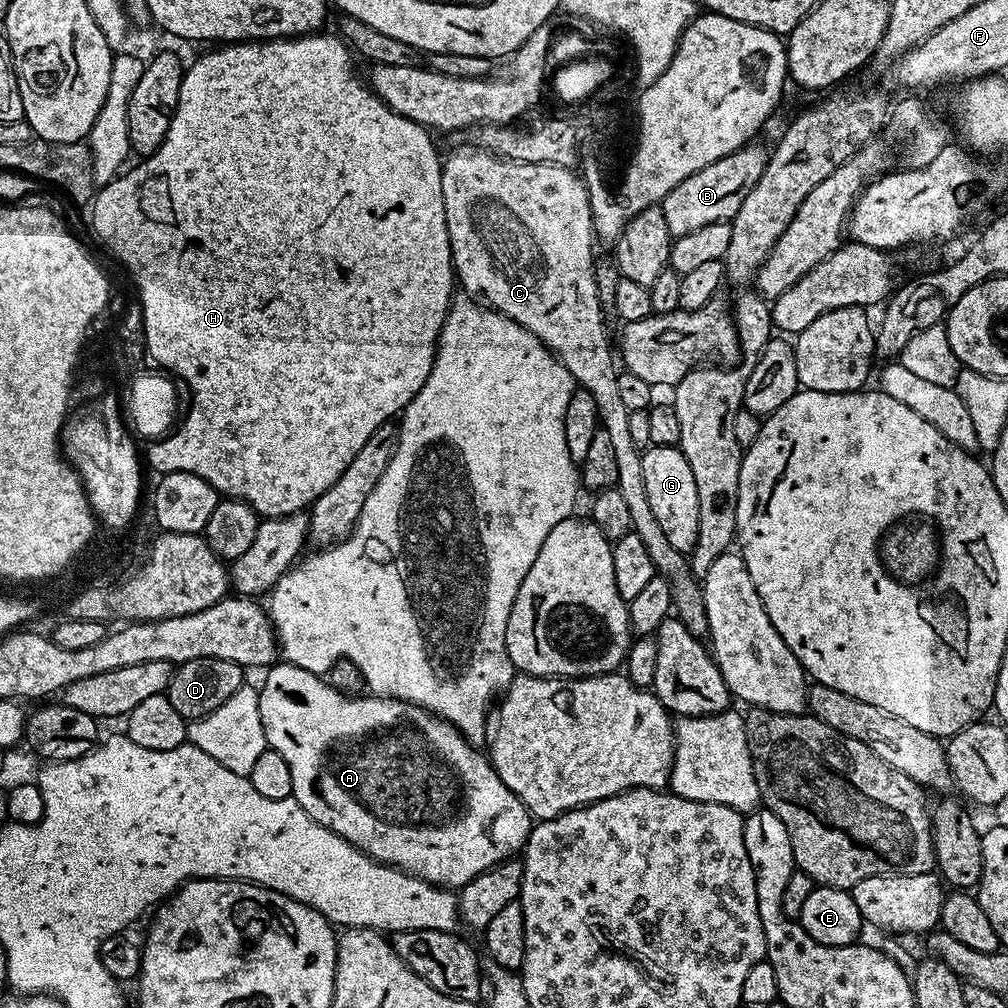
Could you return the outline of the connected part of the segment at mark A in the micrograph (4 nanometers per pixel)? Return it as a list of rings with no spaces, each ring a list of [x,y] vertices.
[[[287,662],[273,663],[267,669],[266,675],[268,677],[264,680],[264,688],[259,689],[262,730],[268,739],[268,747],[282,754],[282,758],[286,758],[290,766],[291,799],[297,800],[302,810],[306,810],[306,814],[310,814],[314,822],[346,838],[346,842],[350,842],[355,848],[361,848],[377,864],[399,868],[400,871],[407,872],[409,876],[417,876],[419,880],[425,880],[428,884],[449,890],[463,888],[474,878],[478,878],[478,874],[490,871],[503,860],[513,859],[523,849],[534,823],[527,806],[509,790],[506,782],[502,782],[502,778],[498,778],[498,774],[492,768],[492,761],[487,755],[477,745],[471,744],[452,724],[432,715],[427,708],[419,708],[416,704],[396,700],[392,696],[375,694],[348,696],[332,688],[323,675],[302,670]]]

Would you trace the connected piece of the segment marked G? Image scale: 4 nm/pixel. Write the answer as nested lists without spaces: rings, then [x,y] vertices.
[[[649,447],[642,455],[642,479],[646,481],[646,498],[650,498],[654,518],[658,518],[670,546],[679,552],[691,553],[698,542],[698,486],[694,486],[690,462],[686,462],[679,447]]]

